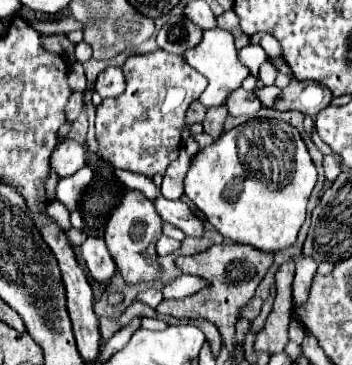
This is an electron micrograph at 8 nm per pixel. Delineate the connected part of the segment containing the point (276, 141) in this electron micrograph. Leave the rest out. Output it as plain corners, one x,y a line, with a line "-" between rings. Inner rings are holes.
254,118
224,132
214,144
192,158
184,178
184,194
224,238
274,254
296,242
316,180
318,172
300,132
284,120
-
238,148
276,148
276,154
282,154
278,160
278,176
272,174
266,180
284,180
284,184
272,184
252,176

